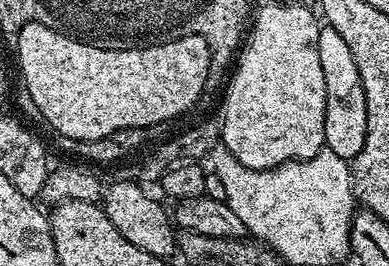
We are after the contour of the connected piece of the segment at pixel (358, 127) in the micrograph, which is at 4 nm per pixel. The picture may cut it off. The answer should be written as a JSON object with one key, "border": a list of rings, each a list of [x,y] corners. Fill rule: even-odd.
{"border":[[[322,28],[319,35],[319,63],[323,66],[323,83],[327,87],[325,148],[349,163],[355,155],[359,155],[359,151],[363,151],[363,139],[367,139],[367,103],[355,59],[351,59],[351,47],[343,43],[339,31]]]}

